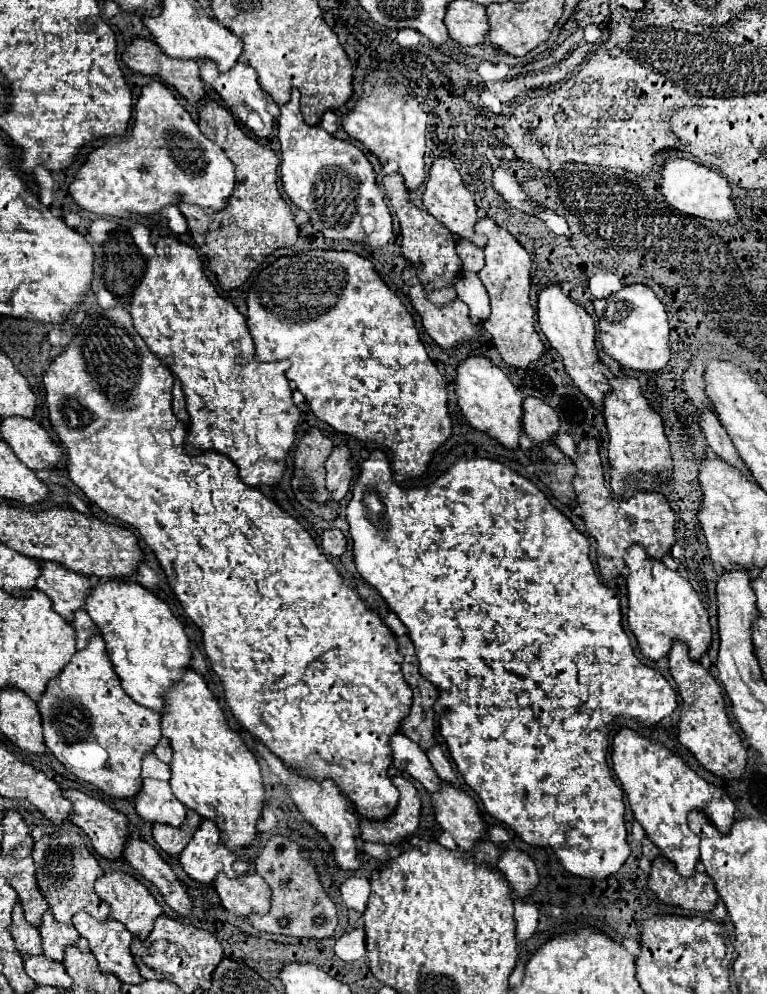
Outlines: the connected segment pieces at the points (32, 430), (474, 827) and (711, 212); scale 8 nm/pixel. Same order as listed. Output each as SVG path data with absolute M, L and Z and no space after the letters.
M1 418L1 436L31 470L53 468L63 456L63 450L51 440L47 430L31 418Z
M441 782L437 794L431 796L431 804L439 826L453 836L461 850L471 850L485 836L485 824L481 822L475 800L457 784Z
M667 156L665 162L661 164L659 176L661 176L661 192L663 192L665 200L673 208L677 208L679 212L709 218L709 220L717 220L717 222L729 222L729 224L739 220L739 214L735 212L735 206L731 202L729 182L723 176L719 176L717 172L713 172L711 168L707 168L703 164L697 164L689 158Z

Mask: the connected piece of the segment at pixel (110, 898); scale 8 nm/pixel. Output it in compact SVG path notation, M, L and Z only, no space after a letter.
M109 872L109 874L101 876L95 882L95 892L99 894L101 900L105 900L111 906L111 916L115 920L123 922L127 926L127 930L131 930L139 938L145 938L153 930L155 918L163 912L161 906L157 904L157 900L147 890L147 886L129 872Z

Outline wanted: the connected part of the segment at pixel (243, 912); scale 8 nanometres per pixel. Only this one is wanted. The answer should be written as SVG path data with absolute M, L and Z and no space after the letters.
M245 872L235 878L219 874L213 882L215 892L223 908L237 916L249 916L251 912L265 914L269 910L269 886L257 872Z

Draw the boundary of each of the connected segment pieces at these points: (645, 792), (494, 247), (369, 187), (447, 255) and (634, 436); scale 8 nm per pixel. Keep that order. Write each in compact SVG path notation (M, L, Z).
M627 726L619 728L613 738L613 770L621 780L635 820L643 826L651 842L661 854L677 866L681 876L693 876L699 858L697 836L687 826L689 810L705 810L707 818L719 832L727 834L735 820L735 804L723 790L723 786L703 780L695 770L687 766L683 758L667 750L659 740L643 736Z
M481 218L477 220L475 230L487 236L485 266L479 272L479 276L491 298L491 316L483 322L483 328L491 334L491 340L497 346L505 364L515 368L527 368L531 362L539 360L545 350L539 334L535 332L533 306L529 304L531 258L525 252L525 248L495 220Z
M299 90L291 92L291 100L281 106L281 114L277 120L277 138L281 144L281 180L283 190L287 196L303 208L311 224L327 238L331 240L353 240L353 242L365 242L373 248L379 248L387 244L393 238L391 230L391 214L385 202L385 196L381 188L375 182L375 172L367 156L359 146L355 146L349 140L339 140L333 134L325 132L321 126L309 126L303 122L299 112Z
M391 174L391 176L385 176L383 178L383 188L387 192L387 198L399 218L399 224L401 224L401 234L403 234L403 242L401 242L401 248L403 248L403 254L405 258L411 262L411 264L423 264L423 268L419 268L417 276L421 280L421 284L425 286L425 292L429 296L431 302L435 302L437 306L441 304L447 304L455 298L455 290L451 286L451 278L453 274L459 274L461 270L461 260L455 252L455 238L453 234L439 222L435 220L427 210L421 210L417 208L409 196L407 196L407 188L403 184L403 178L401 174Z
M615 376L609 378L613 392L603 400L603 416L609 430L609 468L611 472L611 490L615 496L623 494L623 480L637 470L643 472L657 472L661 478L667 478L671 472L671 456L669 456L669 442L663 432L661 416L649 406L639 380L633 376Z

